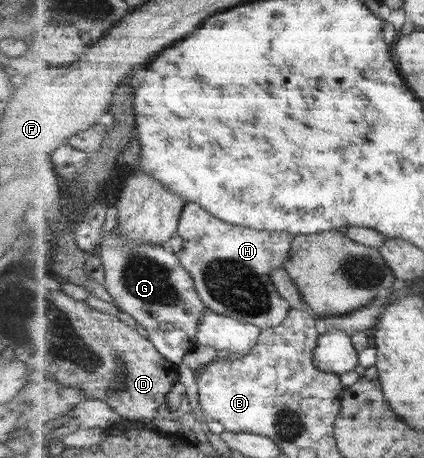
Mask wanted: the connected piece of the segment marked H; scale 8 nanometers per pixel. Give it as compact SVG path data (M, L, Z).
M188 203L182 211L178 234L183 238L184 246L179 251L180 262L192 273L197 293L205 305L219 314L233 317L245 324L251 323L261 329L282 325L292 308L289 300L283 298L276 285L271 281L272 271L284 267L290 259L294 236L287 232L257 231L241 225L231 225L215 217L198 203Z

